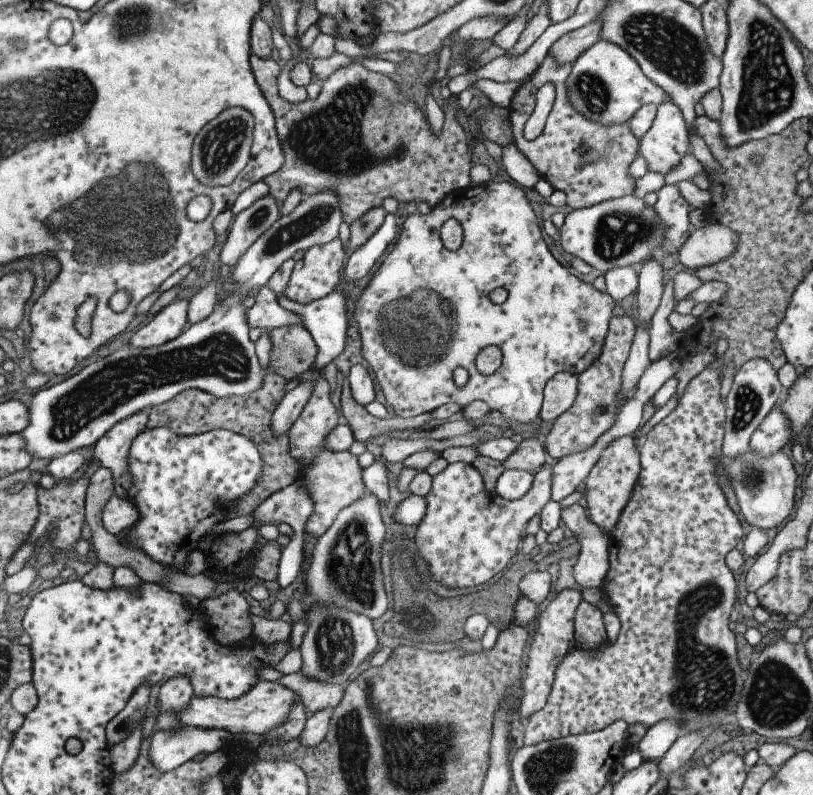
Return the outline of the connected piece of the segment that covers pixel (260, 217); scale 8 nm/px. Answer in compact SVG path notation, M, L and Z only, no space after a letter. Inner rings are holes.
M269 196L256 200L250 207L235 215L228 227L228 238L220 253L220 261L231 269L240 257L268 230L282 213L274 198Z

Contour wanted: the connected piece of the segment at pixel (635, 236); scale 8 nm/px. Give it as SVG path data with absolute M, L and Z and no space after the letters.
M628 195L574 209L567 214L559 231L560 246L592 268L608 272L616 267L632 266L652 258L652 250L660 249L664 231L665 225L654 208L647 208L641 198Z

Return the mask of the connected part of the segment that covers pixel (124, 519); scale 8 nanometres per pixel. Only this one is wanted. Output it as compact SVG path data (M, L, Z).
M113 494L104 507L102 518L106 532L117 535L121 530L132 527L139 520L139 512L132 502L122 500Z

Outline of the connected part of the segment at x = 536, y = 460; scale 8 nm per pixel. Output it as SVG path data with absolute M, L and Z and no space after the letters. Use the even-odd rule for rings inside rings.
M536 437L518 439L518 448L502 463L506 469L536 472L546 462L545 448Z

